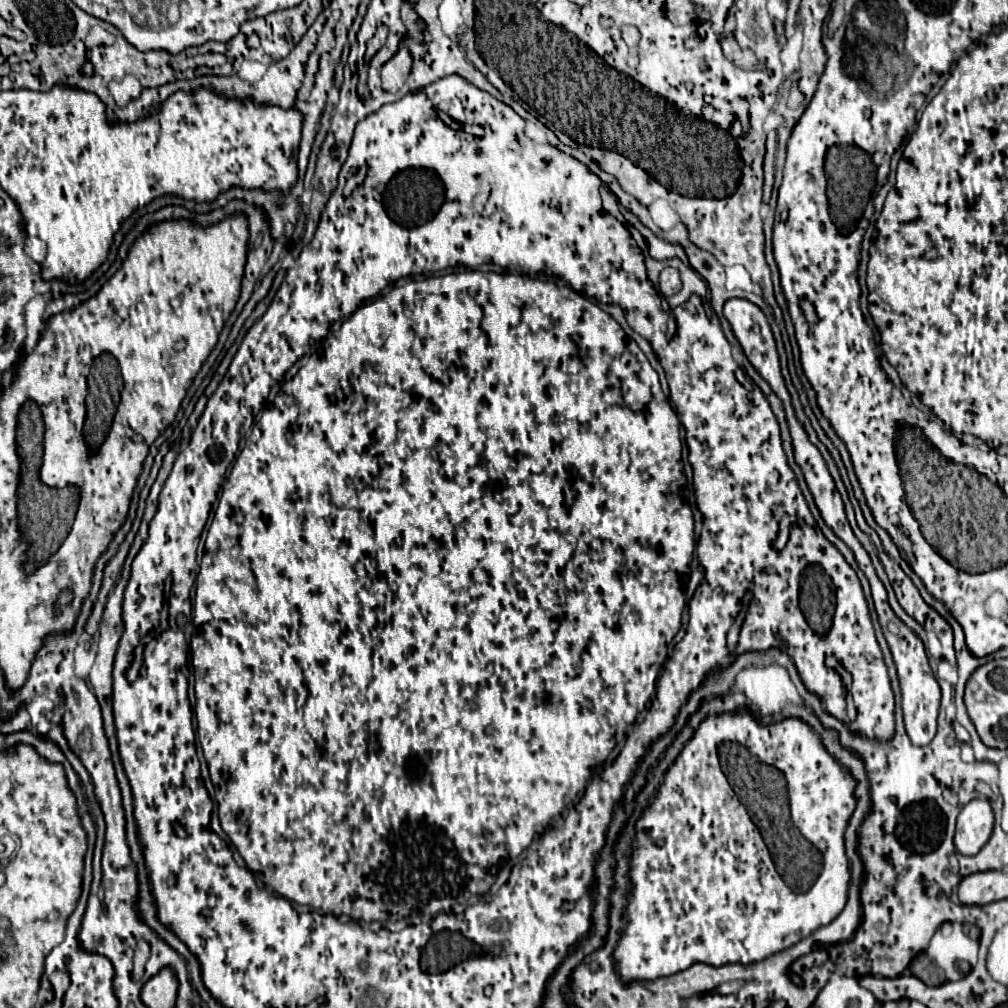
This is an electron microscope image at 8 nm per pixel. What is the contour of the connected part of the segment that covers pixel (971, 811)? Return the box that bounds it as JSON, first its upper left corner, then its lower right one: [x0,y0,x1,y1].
[955,800,993,854]

